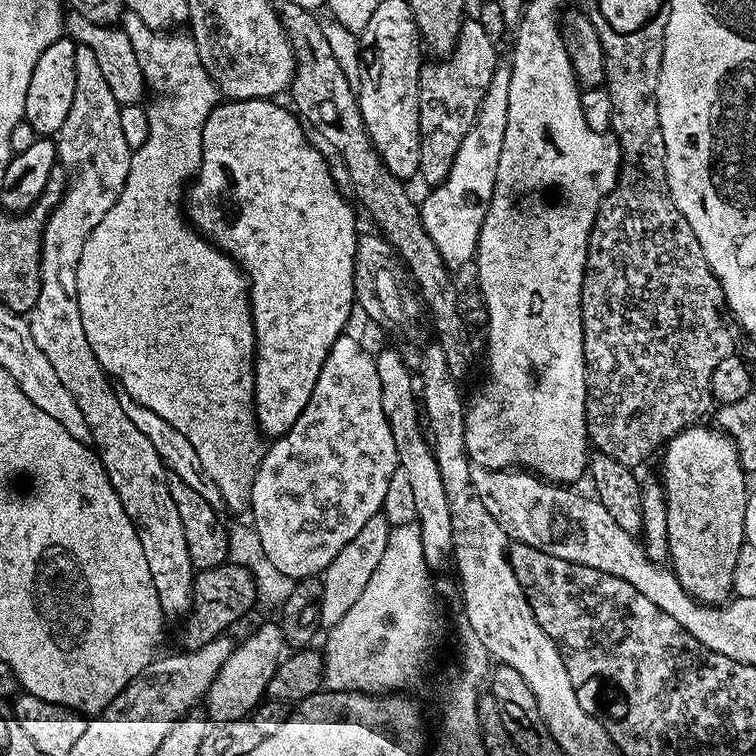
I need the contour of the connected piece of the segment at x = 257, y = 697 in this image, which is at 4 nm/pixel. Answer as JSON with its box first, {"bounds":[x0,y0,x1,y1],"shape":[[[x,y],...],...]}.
{"bounds":[206,623,286,724],"shape":[[[279,623],[264,624],[256,628],[244,641],[233,647],[230,658],[226,658],[214,682],[208,688],[206,697],[206,716],[209,721],[221,724],[243,720],[249,714],[255,713],[258,705],[265,699],[268,683],[274,674],[276,665],[282,659],[286,645]]]}

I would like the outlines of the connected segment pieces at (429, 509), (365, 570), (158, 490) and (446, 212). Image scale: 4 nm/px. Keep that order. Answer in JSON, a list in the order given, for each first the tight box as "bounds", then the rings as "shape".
[{"bounds":[375,348,452,569],"shape":[[[388,348],[375,353],[378,382],[382,382],[382,410],[388,419],[388,429],[396,447],[398,467],[410,478],[416,520],[422,538],[422,552],[429,569],[436,567],[452,554],[452,531],[450,530],[450,506],[446,502],[446,490],[442,490],[442,474],[438,474],[438,462],[432,453],[432,446],[422,427],[422,412],[418,407],[418,392],[414,387],[414,376],[408,373],[404,360]]]},{"bounds":[319,514,392,629],"shape":[[[383,514],[368,519],[362,530],[358,530],[358,534],[354,534],[354,538],[350,538],[350,542],[346,542],[346,546],[342,546],[338,554],[334,554],[334,562],[324,568],[319,605],[320,623],[325,629],[333,628],[335,624],[342,622],[342,618],[346,618],[346,613],[350,611],[350,606],[358,602],[362,590],[366,590],[366,582],[370,582],[374,570],[378,570],[378,562],[382,562],[382,554],[386,552],[388,536],[392,529]]]},{"bounds":[26,44,194,618],"shape":[[[76,44],[72,65],[76,77],[70,114],[66,114],[66,122],[62,122],[54,137],[58,164],[66,177],[64,196],[44,227],[38,302],[34,302],[26,319],[38,350],[46,354],[50,366],[54,366],[54,374],[58,374],[62,386],[70,390],[70,398],[74,398],[78,410],[82,410],[82,418],[86,418],[94,451],[138,534],[138,542],[142,542],[142,554],[146,554],[146,566],[150,566],[161,613],[165,617],[180,618],[192,608],[194,569],[190,552],[186,550],[182,522],[168,489],[169,473],[160,461],[158,450],[150,446],[150,438],[146,438],[146,434],[130,422],[126,410],[122,410],[116,397],[117,389],[98,362],[92,341],[82,326],[76,301],[78,258],[82,258],[82,246],[86,246],[90,230],[102,222],[106,210],[118,202],[118,194],[122,194],[122,186],[126,186],[133,149],[126,146],[122,134],[121,104],[110,92],[94,51]]]},{"bounds":[419,63,511,270],"shape":[[[497,63],[491,69],[490,84],[478,106],[476,122],[470,126],[462,146],[454,154],[450,170],[442,183],[435,185],[432,192],[419,205],[421,221],[425,233],[433,239],[438,254],[449,269],[459,270],[476,255],[476,244],[480,241],[482,222],[488,213],[488,207],[494,194],[498,178],[498,158],[502,158],[502,138],[506,130],[506,118],[510,94],[511,67],[507,63]]]}]

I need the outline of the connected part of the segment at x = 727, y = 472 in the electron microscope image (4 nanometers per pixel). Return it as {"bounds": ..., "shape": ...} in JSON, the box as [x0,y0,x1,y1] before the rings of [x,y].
{"bounds":[662,426,750,606],"shape":[[[693,426],[685,428],[679,432],[676,437],[668,441],[664,452],[664,476],[662,475],[662,483],[664,485],[664,493],[668,499],[668,541],[670,542],[670,567],[675,572],[678,582],[694,599],[699,600],[701,604],[710,604],[719,606],[733,595],[732,579],[734,578],[734,564],[738,562],[738,550],[744,543],[744,519],[746,518],[746,502],[750,495],[750,489],[744,479],[746,473],[740,466],[740,455],[736,453],[734,442],[725,433],[717,430],[715,427],[700,428],[704,426]]]}

